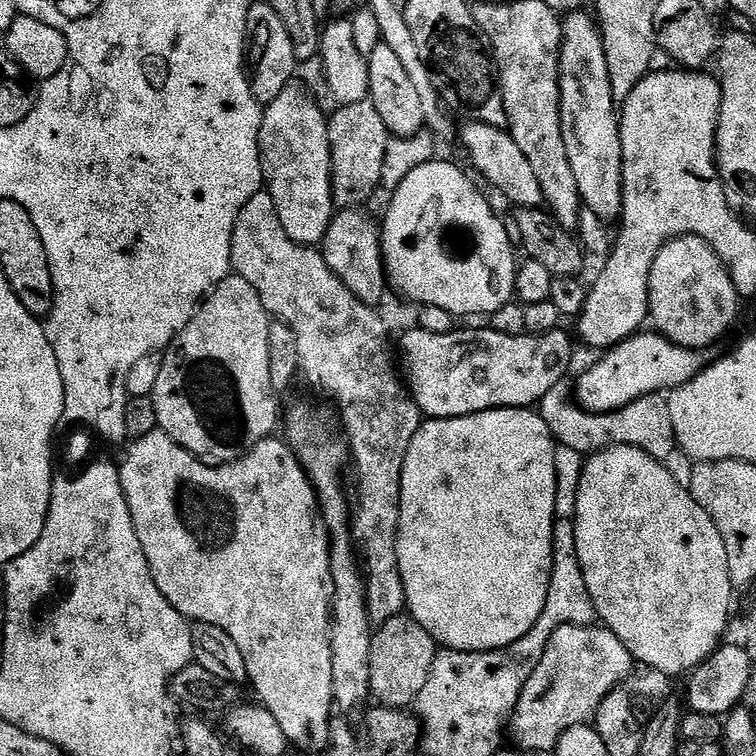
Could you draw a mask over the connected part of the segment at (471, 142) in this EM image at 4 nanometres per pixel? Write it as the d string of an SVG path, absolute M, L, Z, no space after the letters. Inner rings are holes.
M469 120L459 129L458 140L459 143L464 143L473 166L480 171L479 179L493 184L512 203L512 206L539 208L544 204L542 185L538 183L538 178L534 175L534 169L526 159L526 154L522 154L518 142L514 142L511 132L498 126L486 126L477 120Z

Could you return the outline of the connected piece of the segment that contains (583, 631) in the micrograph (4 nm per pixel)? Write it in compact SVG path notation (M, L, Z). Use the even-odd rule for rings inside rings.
M567 624L554 630L542 662L538 662L518 698L515 715L524 719L525 746L551 753L566 730L595 717L602 698L621 687L632 668L634 661L626 646L606 627Z

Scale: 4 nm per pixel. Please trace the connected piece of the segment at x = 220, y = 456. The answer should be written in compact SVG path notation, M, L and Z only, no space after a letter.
M230 274L213 288L184 331L168 345L163 358L158 386L154 386L151 397L154 410L158 410L159 431L174 438L178 446L212 462L231 462L275 433L272 431L280 408L276 405L278 394L270 382L270 317L262 298L246 278Z

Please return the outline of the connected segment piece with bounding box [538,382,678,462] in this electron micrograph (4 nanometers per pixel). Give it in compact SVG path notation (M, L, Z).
M561 382L553 386L538 405L540 416L552 431L552 439L557 445L585 454L614 446L634 446L661 462L671 461L672 455L678 451L667 395L643 396L617 412L588 412L576 403L573 389L566 385Z

